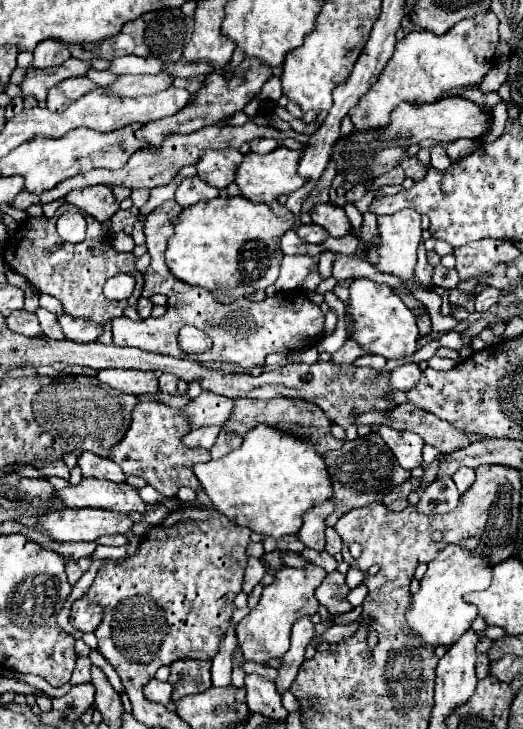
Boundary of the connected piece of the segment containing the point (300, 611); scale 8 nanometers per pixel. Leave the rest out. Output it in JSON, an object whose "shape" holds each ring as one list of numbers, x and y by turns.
{"shape":[[307,563,307,569,283,567,275,575,275,581,263,589,257,607,237,625,237,639,247,661,265,663,271,657,283,657,287,653,293,623,305,615,315,615,319,611,319,603,315,601,313,591,319,587,325,575,327,571,313,563]]}

